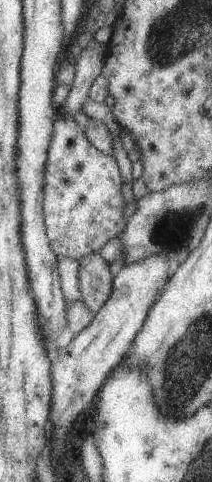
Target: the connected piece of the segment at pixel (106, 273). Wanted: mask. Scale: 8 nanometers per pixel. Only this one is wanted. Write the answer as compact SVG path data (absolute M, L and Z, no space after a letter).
M98 253L78 259L78 290L83 306L95 314L111 292L112 267Z

